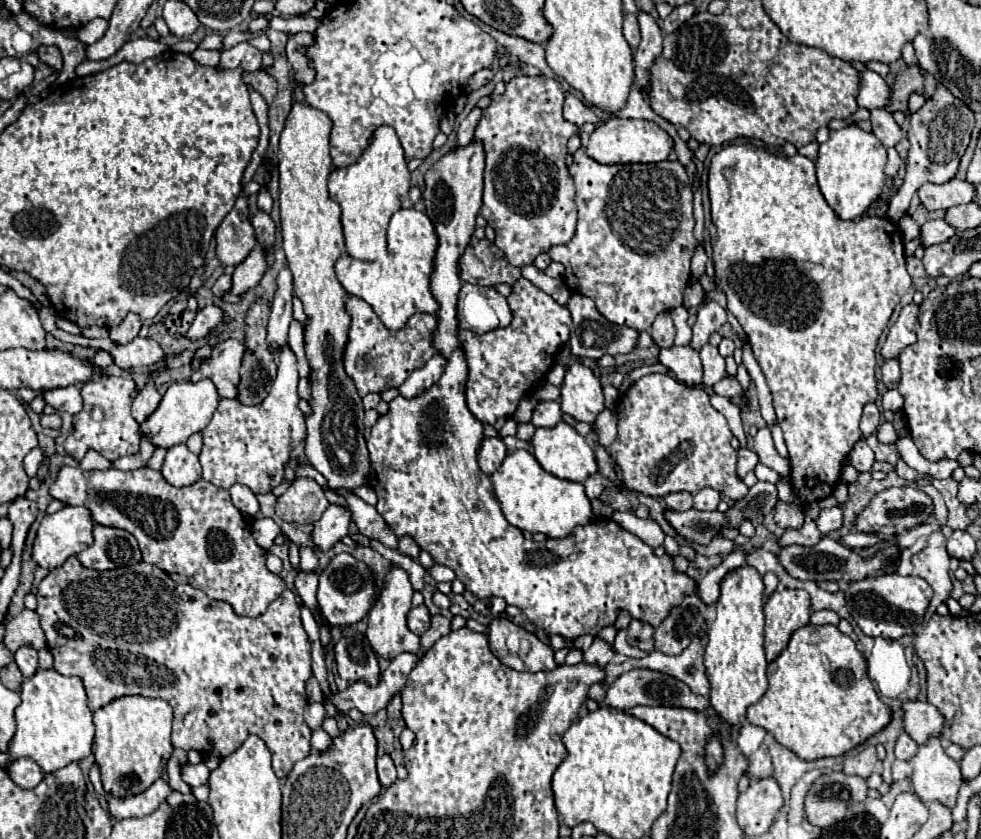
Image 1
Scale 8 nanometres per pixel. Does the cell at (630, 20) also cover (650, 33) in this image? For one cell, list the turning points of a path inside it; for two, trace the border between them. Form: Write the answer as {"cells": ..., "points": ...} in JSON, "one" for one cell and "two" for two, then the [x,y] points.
{"cells":"two","points":[[633,51],[637,50],[637,47],[639,46],[641,40],[637,14]]}

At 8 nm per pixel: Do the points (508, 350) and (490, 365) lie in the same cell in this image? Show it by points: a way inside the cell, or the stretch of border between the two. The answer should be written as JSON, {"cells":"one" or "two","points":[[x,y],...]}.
{"cells":"one","points":[[495,359]]}

